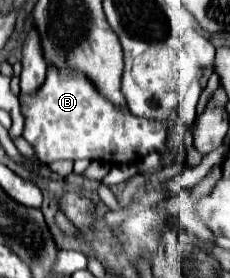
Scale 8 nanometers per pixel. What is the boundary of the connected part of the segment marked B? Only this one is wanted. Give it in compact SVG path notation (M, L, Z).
M49 66L39 90L19 94L21 114L25 118L23 138L33 146L43 164L55 160L103 160L135 162L151 152L161 152L169 144L171 122L133 116L109 102L89 78L69 68Z

